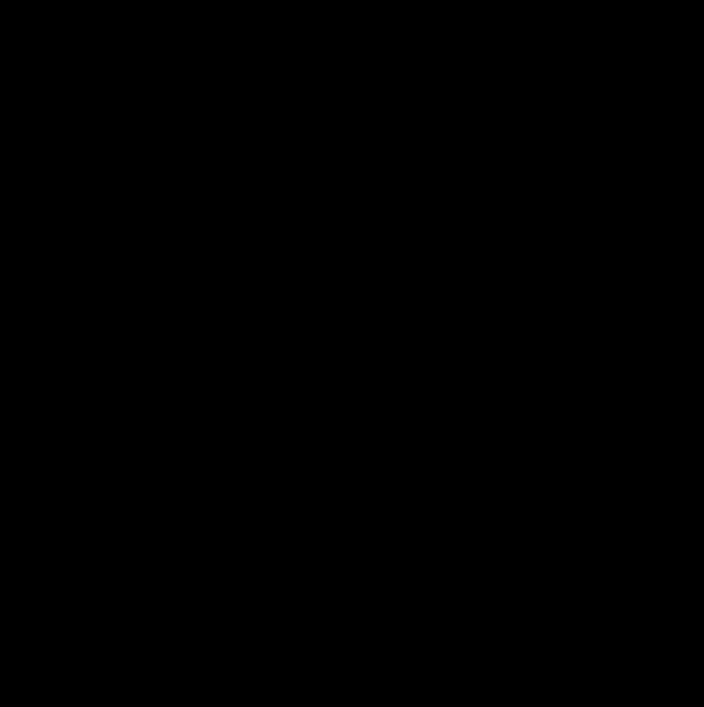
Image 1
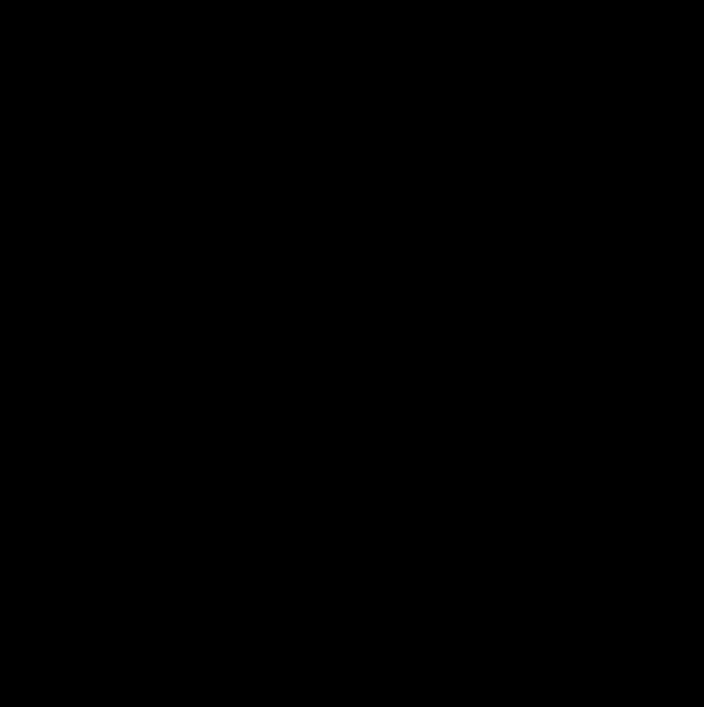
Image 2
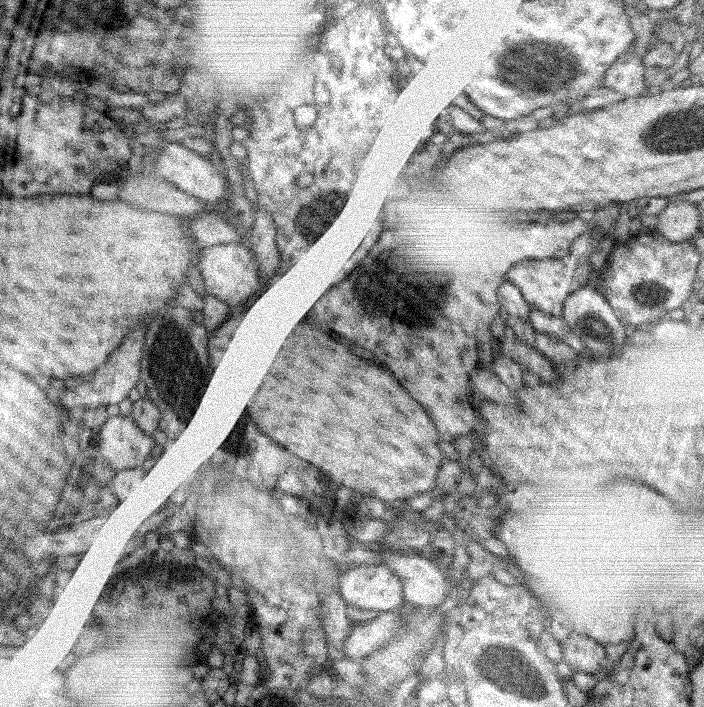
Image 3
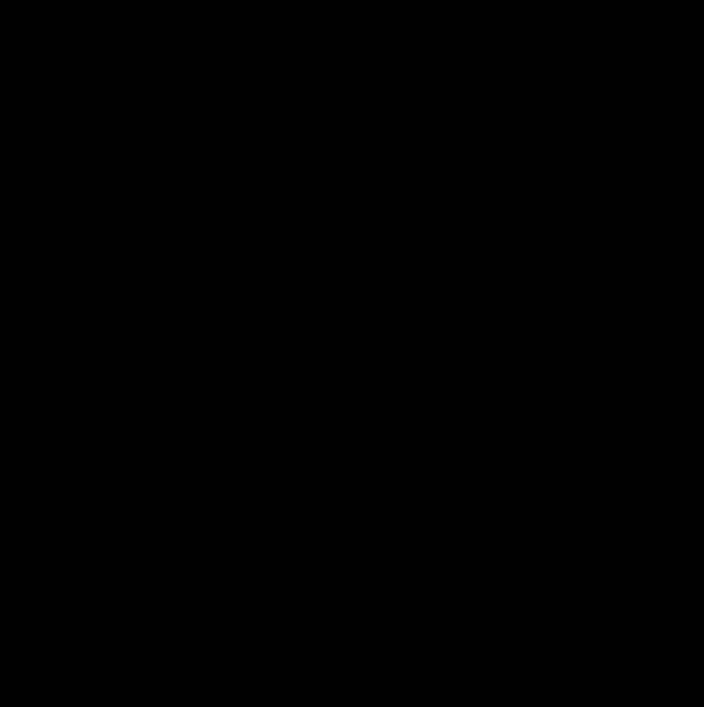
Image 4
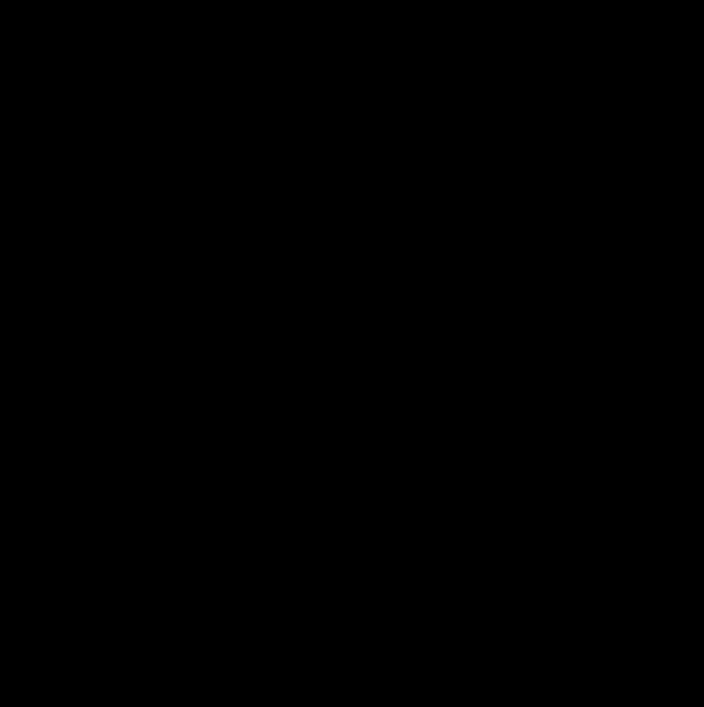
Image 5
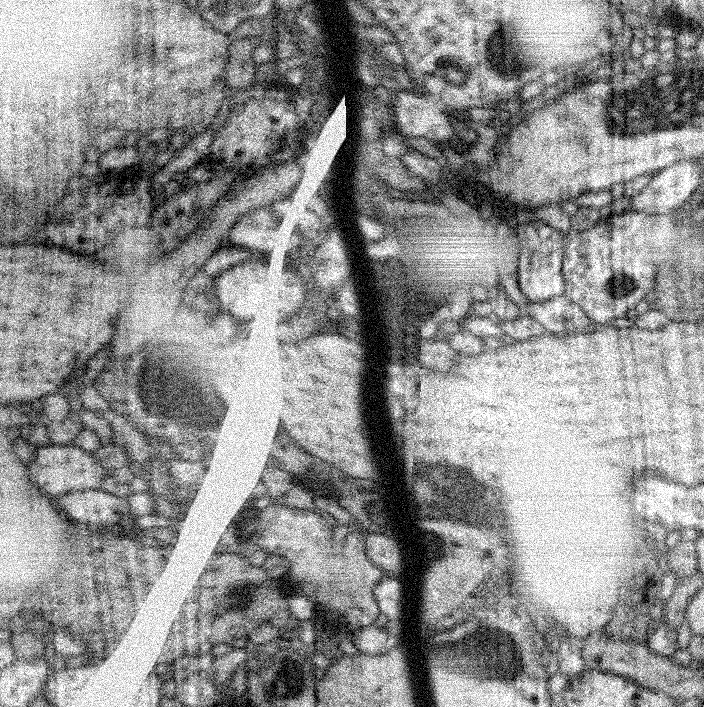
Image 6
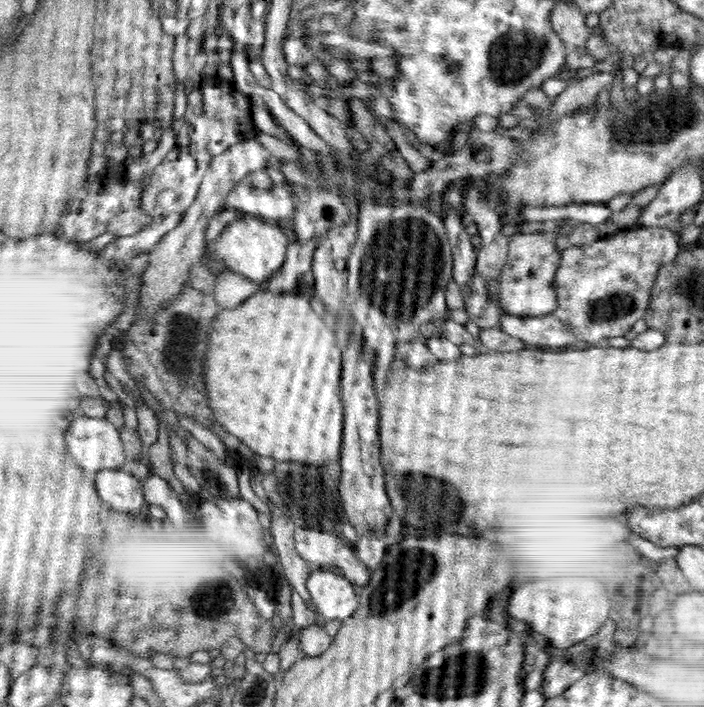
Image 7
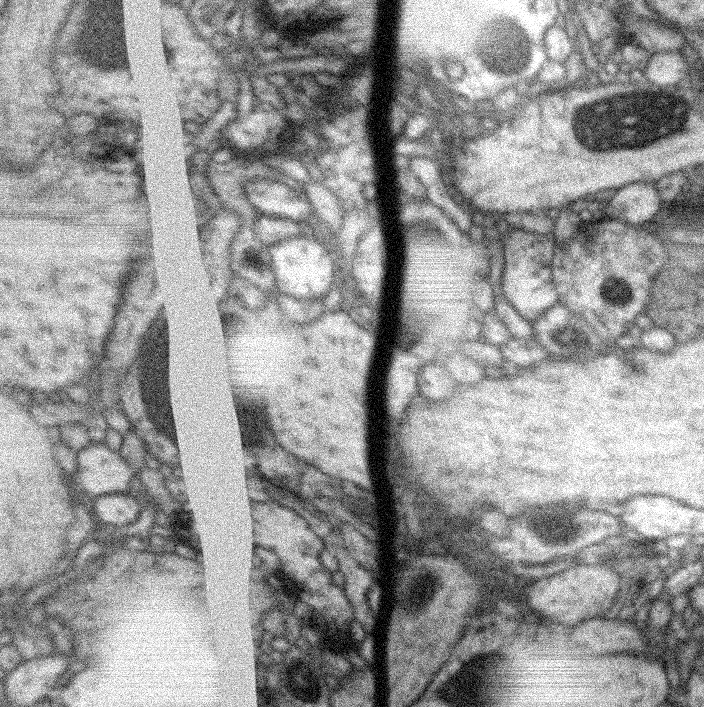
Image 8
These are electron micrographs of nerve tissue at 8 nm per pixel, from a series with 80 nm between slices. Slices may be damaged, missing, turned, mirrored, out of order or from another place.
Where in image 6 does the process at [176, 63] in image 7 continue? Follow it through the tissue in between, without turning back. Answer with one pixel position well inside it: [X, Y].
[242, 72]

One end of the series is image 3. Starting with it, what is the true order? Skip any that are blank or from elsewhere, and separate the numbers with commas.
3, 8, 6, 7

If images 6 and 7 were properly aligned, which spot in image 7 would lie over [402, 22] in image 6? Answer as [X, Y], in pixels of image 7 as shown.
[405, 21]

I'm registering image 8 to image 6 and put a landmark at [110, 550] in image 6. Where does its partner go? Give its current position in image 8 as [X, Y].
[120, 554]

